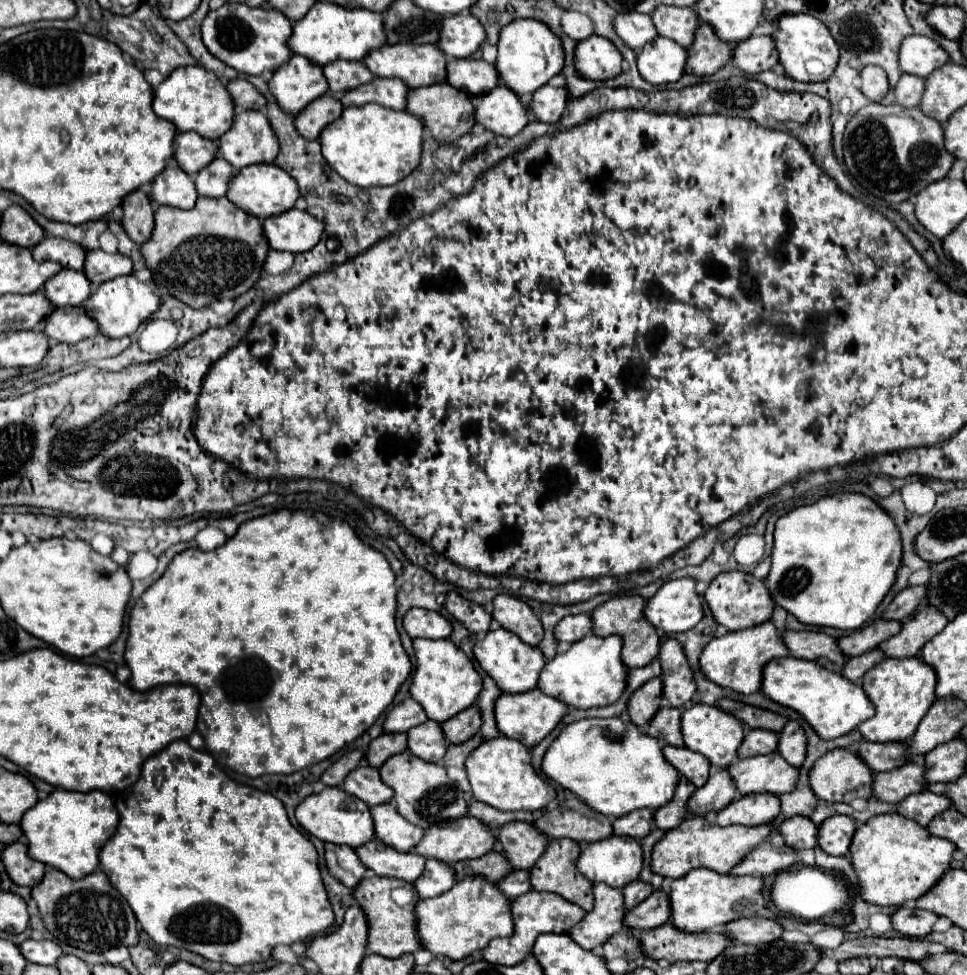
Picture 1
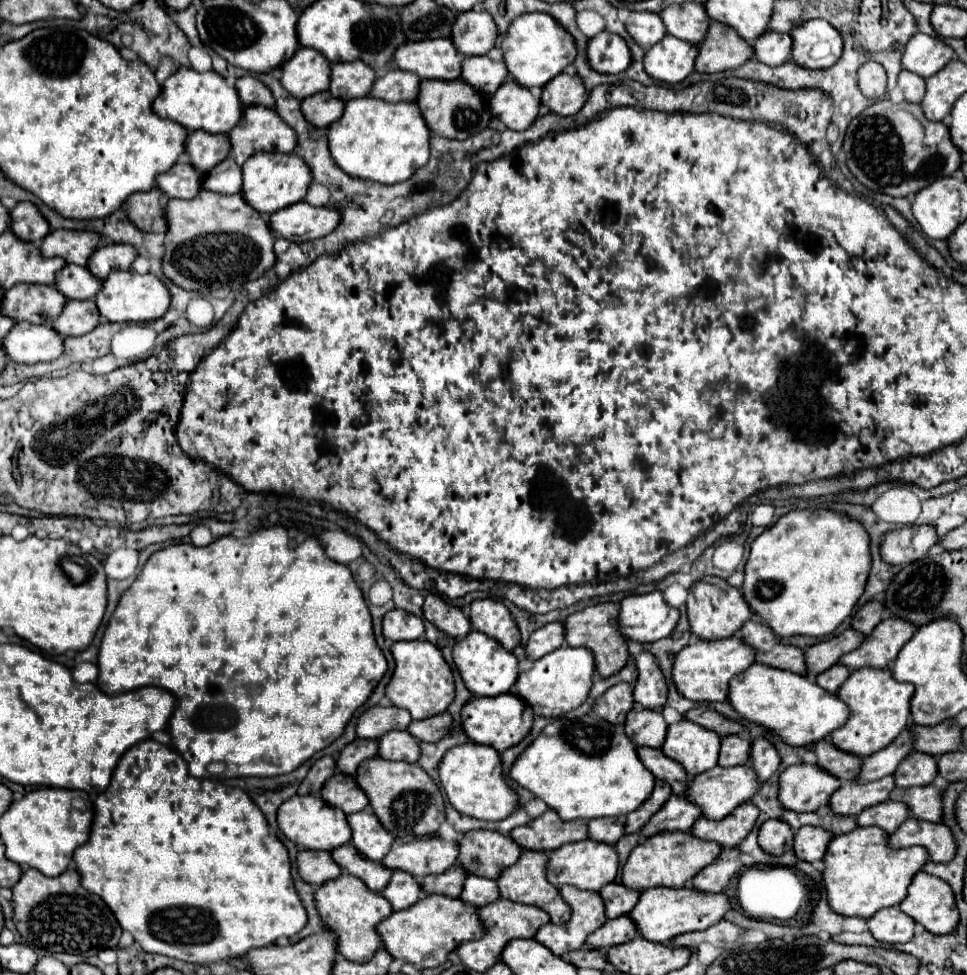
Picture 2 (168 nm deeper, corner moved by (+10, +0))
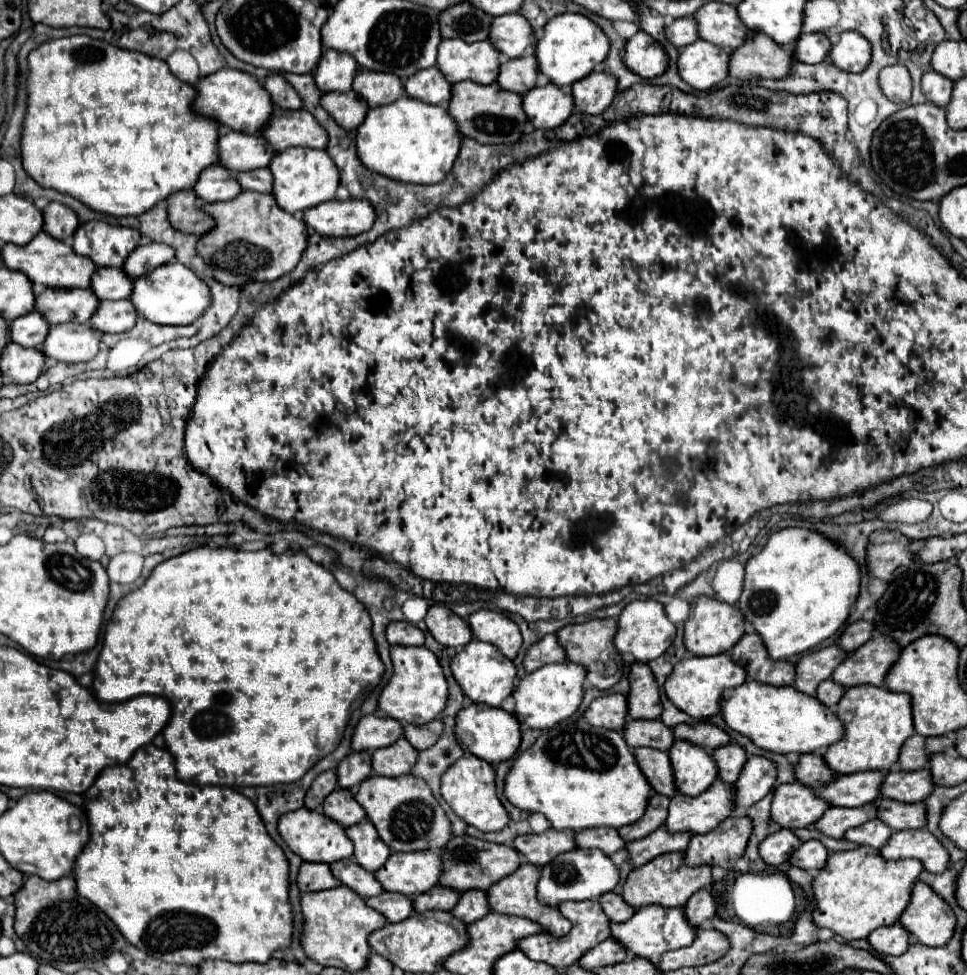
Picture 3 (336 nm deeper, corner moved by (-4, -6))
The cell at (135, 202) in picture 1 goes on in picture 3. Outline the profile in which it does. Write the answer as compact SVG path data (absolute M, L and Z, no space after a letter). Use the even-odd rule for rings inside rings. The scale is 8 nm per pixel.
M192 190L176 192L168 198L168 216L174 228L186 234L204 236L214 228L214 218L206 216L196 202L198 202L196 192Z

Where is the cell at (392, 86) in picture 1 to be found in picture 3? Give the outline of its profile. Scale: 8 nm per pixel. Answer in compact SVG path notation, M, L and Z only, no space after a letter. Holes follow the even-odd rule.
M436 66L420 70L418 74L410 76L404 86L406 86L408 96L418 98L428 104L448 106L448 102L452 98L452 84L446 82L444 74Z

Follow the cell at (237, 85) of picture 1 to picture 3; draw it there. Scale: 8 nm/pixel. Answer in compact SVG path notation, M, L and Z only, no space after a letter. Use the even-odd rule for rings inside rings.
M270 74L264 82L268 94L272 96L274 104L280 108L302 108L302 98L298 96L298 92L290 86L290 82L286 82L286 78L282 74Z

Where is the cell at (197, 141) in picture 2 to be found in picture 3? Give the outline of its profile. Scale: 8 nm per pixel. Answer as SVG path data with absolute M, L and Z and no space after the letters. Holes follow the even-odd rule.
M228 130L218 140L220 164L232 172L266 168L274 156L270 144L262 136Z

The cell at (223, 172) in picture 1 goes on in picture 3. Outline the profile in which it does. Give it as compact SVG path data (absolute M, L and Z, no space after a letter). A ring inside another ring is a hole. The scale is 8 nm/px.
M258 168L250 172L240 172L238 182L242 184L244 190L254 190L254 192L272 192L272 174L268 168Z

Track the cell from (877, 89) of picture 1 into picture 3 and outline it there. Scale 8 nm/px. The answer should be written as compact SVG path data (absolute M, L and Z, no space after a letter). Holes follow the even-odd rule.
M896 64L880 72L880 88L892 102L910 102L912 96L912 78L910 72Z

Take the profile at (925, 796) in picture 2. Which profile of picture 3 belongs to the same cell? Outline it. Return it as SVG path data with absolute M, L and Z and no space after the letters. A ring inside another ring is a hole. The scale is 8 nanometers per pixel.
M878 796L874 802L878 806L878 820L882 820L892 830L908 830L908 828L924 828L926 826L926 806L920 804L898 804L894 800L886 800Z

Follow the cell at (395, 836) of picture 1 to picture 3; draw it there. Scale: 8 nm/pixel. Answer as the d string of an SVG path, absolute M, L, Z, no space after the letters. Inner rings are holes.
M358 822L350 828L346 828L346 836L354 844L356 862L368 872L376 872L390 856L390 848L378 838L378 834L370 822Z

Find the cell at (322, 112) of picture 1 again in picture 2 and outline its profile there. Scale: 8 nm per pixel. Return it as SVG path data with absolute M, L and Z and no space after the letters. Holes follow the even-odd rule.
M318 92L302 100L302 114L314 128L328 128L342 116L344 102L330 92Z

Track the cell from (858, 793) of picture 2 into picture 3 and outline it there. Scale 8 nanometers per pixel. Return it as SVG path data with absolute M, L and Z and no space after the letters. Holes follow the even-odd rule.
M868 804L868 806L860 806L860 808L838 808L838 806L832 806L826 810L826 814L822 814L822 818L818 818L814 822L816 830L830 836L830 838L842 838L844 832L848 828L854 828L854 826L860 826L868 820L874 820L876 818L876 808L874 804Z

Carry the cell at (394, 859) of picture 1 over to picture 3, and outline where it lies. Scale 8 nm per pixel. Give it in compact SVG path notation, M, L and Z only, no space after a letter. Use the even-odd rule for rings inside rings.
M338 860L330 864L330 870L344 886L350 886L350 890L354 890L360 898L382 894L382 886L376 882L374 874L362 870L362 866L358 866L354 860Z

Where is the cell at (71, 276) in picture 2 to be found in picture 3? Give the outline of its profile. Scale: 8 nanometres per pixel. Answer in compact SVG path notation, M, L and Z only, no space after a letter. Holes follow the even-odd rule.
M96 268L92 276L92 290L100 300L130 298L134 280L130 280L130 276L122 268Z

